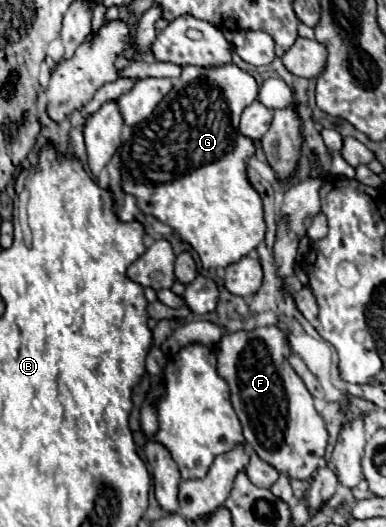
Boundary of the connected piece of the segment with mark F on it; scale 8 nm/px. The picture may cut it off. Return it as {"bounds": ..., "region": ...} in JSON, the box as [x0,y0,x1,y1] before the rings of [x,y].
{"bounds":[218,325,328,479],"region":[[[282,325],[256,327],[252,331],[236,331],[224,335],[218,343],[218,375],[224,377],[232,391],[232,405],[242,423],[242,435],[246,443],[258,453],[260,459],[268,461],[278,473],[288,473],[292,479],[310,479],[318,469],[318,459],[324,455],[328,443],[328,431],[322,415],[314,409],[314,399],[308,393],[302,379],[288,363],[288,333]]]}

